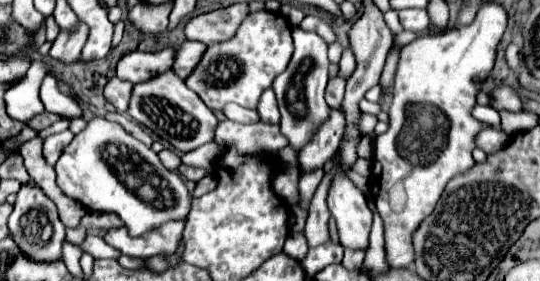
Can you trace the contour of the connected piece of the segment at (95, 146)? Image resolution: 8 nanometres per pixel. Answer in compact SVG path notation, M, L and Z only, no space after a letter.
M104 117L90 119L86 129L64 147L56 163L56 175L58 187L70 199L96 213L116 213L130 237L146 235L168 221L184 221L192 207L184 179L176 171L166 169L150 147Z

